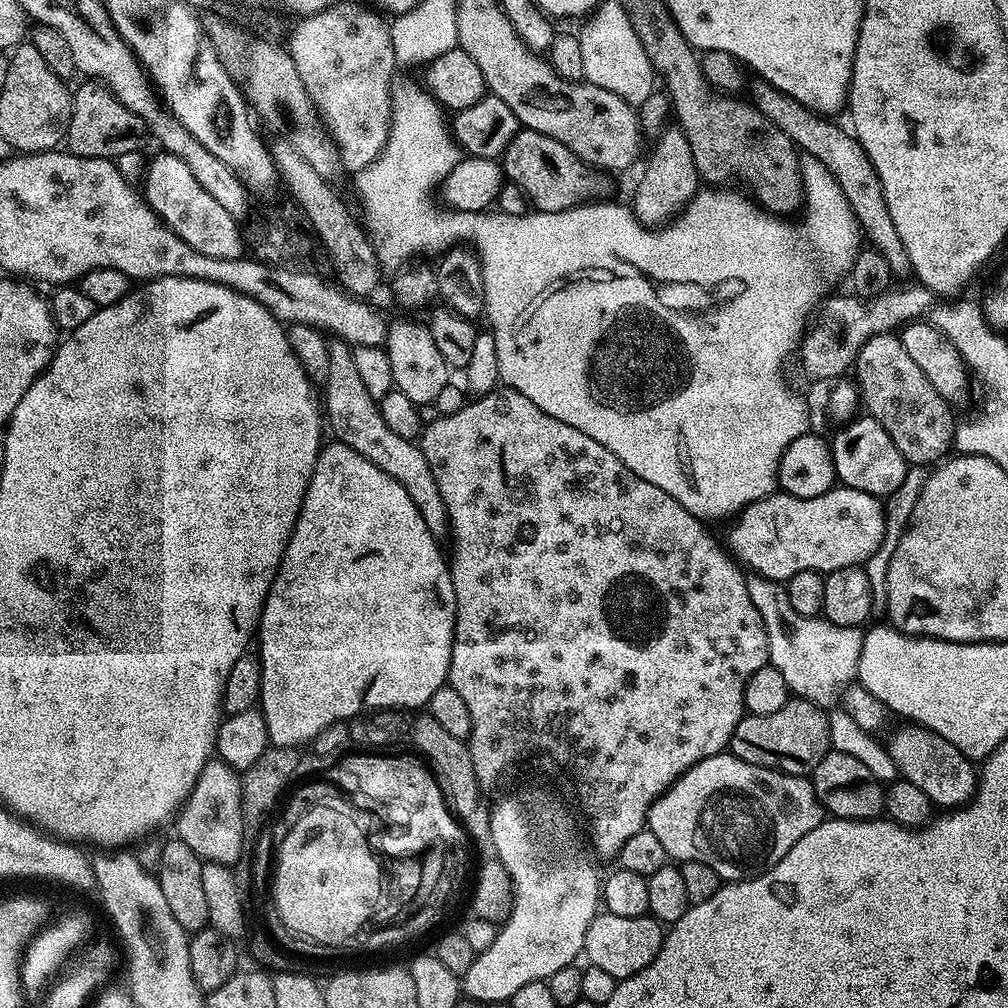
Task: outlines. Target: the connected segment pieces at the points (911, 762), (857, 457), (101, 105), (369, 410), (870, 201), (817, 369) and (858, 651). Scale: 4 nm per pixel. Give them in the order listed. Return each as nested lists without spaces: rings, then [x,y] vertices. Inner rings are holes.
[[[904,726],[908,728],[904,728],[901,730],[900,733],[897,734],[896,737],[893,738],[892,741],[887,741],[886,747],[888,749],[888,752],[892,757],[894,758],[894,762],[896,763],[896,771],[899,773],[901,777],[905,780],[909,780],[910,783],[912,783],[914,786],[918,786],[918,790],[922,790],[922,794],[926,794],[926,798],[930,798],[932,800],[933,805],[937,809],[940,810],[959,810],[963,808],[966,804],[969,803],[969,801],[972,800],[972,798],[976,794],[976,790],[978,787],[978,768],[973,761],[969,760],[967,756],[964,756],[962,754],[962,750],[958,746],[954,746],[950,742],[946,742],[946,738],[942,738],[938,734],[934,734],[932,731],[930,731],[928,728],[922,728],[919,726]]]
[[[867,414],[861,416],[861,420],[856,418],[845,423],[845,428],[836,437],[831,437],[830,447],[832,461],[836,467],[836,478],[843,487],[862,490],[877,498],[885,498],[884,496],[898,491],[903,486],[910,465],[898,450],[898,446],[894,446],[894,438],[890,438],[886,430],[882,430],[880,423]]]
[[[84,82],[80,89],[75,89],[72,98],[72,117],[68,123],[66,137],[67,151],[75,156],[112,160],[116,156],[128,156],[144,144],[146,121],[134,113],[117,98],[107,84]]]
[[[332,342],[329,343],[328,349],[330,350],[330,366],[328,367],[328,378],[322,384],[322,404],[326,409],[327,427],[329,424],[333,434],[336,435],[333,437],[339,443],[350,446],[350,450],[358,450],[358,454],[362,454],[362,458],[366,458],[366,462],[374,462],[374,466],[378,466],[378,470],[386,470],[386,474],[390,474],[390,478],[397,480],[402,486],[402,490],[406,490],[406,494],[410,494],[414,506],[418,506],[419,513],[425,519],[426,528],[430,530],[431,536],[437,542],[444,542],[447,537],[449,539],[451,535],[449,512],[442,494],[438,490],[438,482],[434,482],[434,470],[430,470],[430,462],[426,462],[419,443],[394,434],[394,430],[390,430],[390,426],[386,426],[386,418],[382,418],[379,403],[372,397],[370,390],[366,390],[366,386],[358,374],[358,369],[354,366],[352,348],[343,342]]]
[[[767,82],[757,83],[754,103],[756,108],[774,126],[781,128],[796,143],[797,149],[809,157],[821,160],[828,167],[830,174],[840,183],[842,194],[846,194],[846,202],[856,215],[856,222],[872,239],[875,249],[881,250],[893,270],[909,267],[908,255],[902,246],[902,238],[898,238],[898,230],[894,230],[894,221],[890,218],[890,210],[886,210],[886,198],[882,194],[882,182],[878,178],[878,170],[874,170],[874,162],[862,150],[862,146],[847,127],[839,128],[831,124],[831,119],[817,114],[812,109],[799,104],[794,98],[785,96],[775,86]],[[808,152],[808,153],[807,153]]]
[[[897,283],[895,286],[889,286],[885,292],[871,297],[867,302],[856,294],[851,294],[852,296],[825,295],[819,301],[814,312],[814,319],[807,325],[798,344],[800,364],[804,367],[805,374],[812,380],[833,379],[832,381],[835,381],[847,373],[844,372],[847,368],[849,371],[855,365],[861,346],[871,336],[881,336],[884,332],[892,332],[923,317],[933,307],[934,293],[922,283],[911,283],[900,285]]]
[[[755,574],[747,577],[748,589],[750,590],[750,602],[754,602],[754,606],[758,606],[758,614],[762,614],[762,622],[766,626],[766,634],[768,635],[768,664],[778,670],[778,674],[782,674],[782,678],[786,678],[786,686],[789,693],[793,697],[809,700],[811,704],[816,704],[819,708],[825,710],[831,709],[831,704],[839,698],[840,695],[845,695],[846,689],[857,679],[856,671],[858,670],[858,658],[862,654],[862,642],[864,641],[864,632],[860,628],[843,628],[842,626],[834,626],[829,620],[824,619],[823,615],[818,616],[803,616],[798,614],[798,610],[794,610],[794,606],[790,606],[790,598],[788,597],[788,589],[783,583],[768,580],[764,576]]]

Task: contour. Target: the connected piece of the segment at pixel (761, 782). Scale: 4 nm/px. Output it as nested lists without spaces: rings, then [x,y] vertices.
[[[731,754],[711,756],[690,766],[648,807],[646,826],[662,842],[666,854],[673,861],[706,862],[720,875],[721,881],[747,880],[777,864],[798,842],[798,838],[810,834],[814,826],[825,819],[826,812],[806,776],[791,776],[742,762]]]

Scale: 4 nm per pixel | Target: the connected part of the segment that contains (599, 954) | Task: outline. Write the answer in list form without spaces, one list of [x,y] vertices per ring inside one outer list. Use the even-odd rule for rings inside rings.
[[[604,910],[590,922],[590,930],[586,930],[583,955],[588,956],[588,964],[598,966],[598,970],[606,970],[606,974],[619,982],[638,974],[638,970],[646,970],[646,966],[654,962],[658,950],[664,944],[665,935],[665,925],[653,916],[618,918],[618,914]]]

